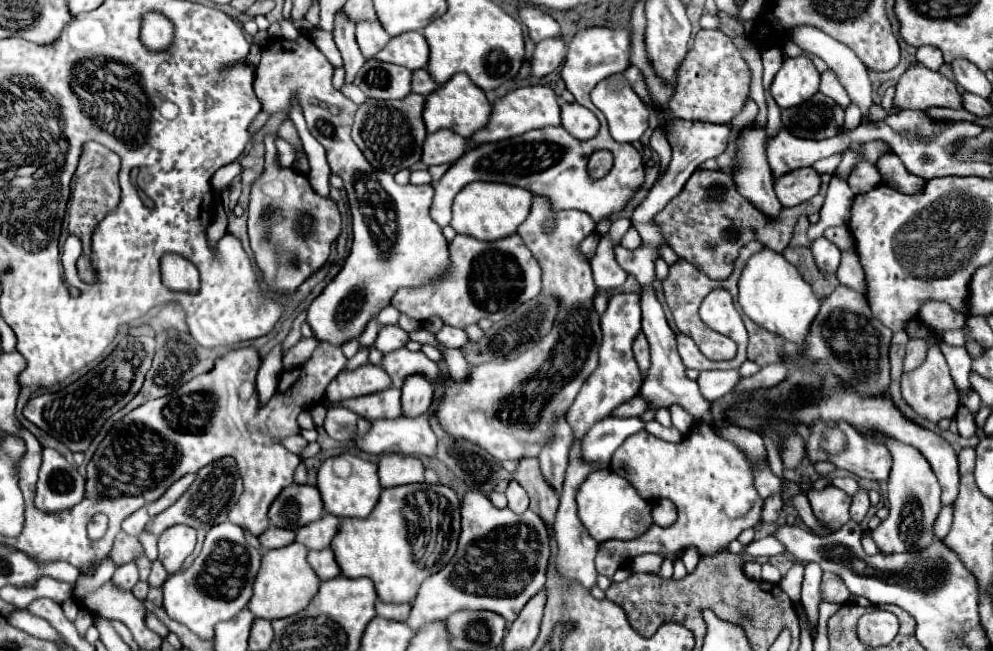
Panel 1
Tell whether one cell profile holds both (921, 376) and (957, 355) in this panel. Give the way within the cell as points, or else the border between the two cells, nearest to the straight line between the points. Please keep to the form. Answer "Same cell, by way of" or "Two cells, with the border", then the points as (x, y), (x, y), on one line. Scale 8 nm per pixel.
Two cells, with the border (939, 341), (940, 351), (946, 357), (954, 385), (959, 394)

